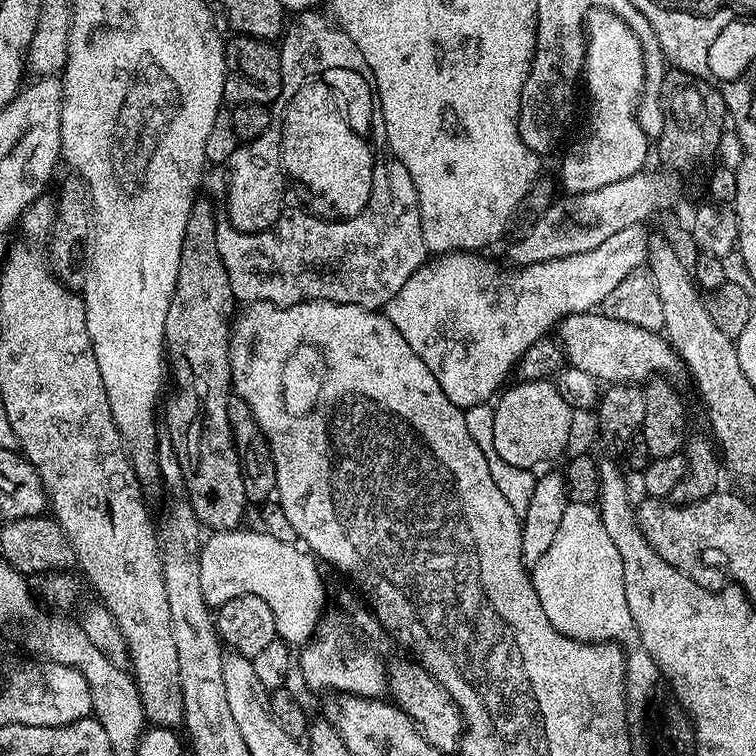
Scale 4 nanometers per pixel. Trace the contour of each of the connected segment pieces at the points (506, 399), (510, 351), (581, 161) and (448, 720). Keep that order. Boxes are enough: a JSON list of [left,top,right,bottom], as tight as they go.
[[492,379,574,470],[386,224,650,409],[559,6,650,194],[387,659,464,754]]

